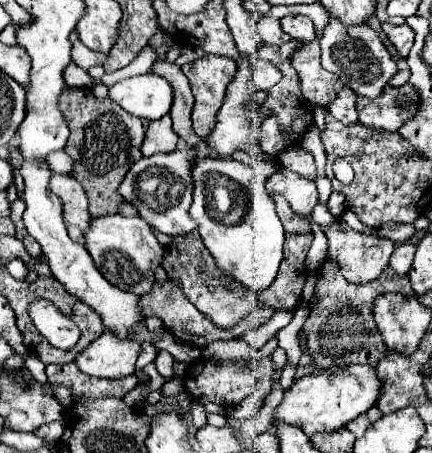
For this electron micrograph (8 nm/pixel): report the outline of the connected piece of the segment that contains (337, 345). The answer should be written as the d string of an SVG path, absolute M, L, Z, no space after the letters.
M327 259L323 267L319 269L317 277L317 289L315 299L311 301L309 317L303 325L303 333L307 335L307 347L313 357L313 363L319 369L331 369L331 367L347 367L353 363L367 363L377 367L379 357L385 355L387 347L375 327L375 321L371 319L371 313L365 313L369 309L369 303L375 295L387 293L387 291L399 291L399 293L413 293L411 283L407 277L399 277L391 267L387 267L379 279L375 279L369 285L351 285L345 281L345 277L339 273L337 261Z

